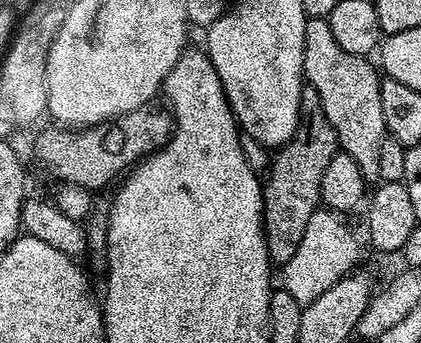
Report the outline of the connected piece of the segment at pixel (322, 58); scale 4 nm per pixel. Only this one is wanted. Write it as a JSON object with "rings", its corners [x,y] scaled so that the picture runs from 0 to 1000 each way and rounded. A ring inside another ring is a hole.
{"rings":[[[734,55],[722,99],[720,227],[729,251],[743,254],[755,271],[774,353],[793,364],[805,437],[841,458],[867,536],[884,539],[903,522],[898,443],[907,437],[907,411],[917,399],[917,353],[907,341],[907,219],[874,181],[862,160],[822,155],[822,143],[793,120],[793,96],[784,96],[777,55]]]}

